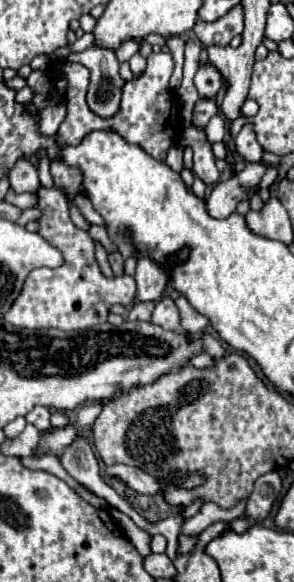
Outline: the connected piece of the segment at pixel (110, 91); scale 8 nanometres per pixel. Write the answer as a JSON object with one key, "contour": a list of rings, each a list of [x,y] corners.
{"contour":[[[90,46],[84,52],[71,53],[68,62],[77,62],[90,68],[90,88],[88,88],[88,106],[102,118],[114,116],[120,102],[120,88],[124,80],[118,74],[118,60],[112,50]]]}

